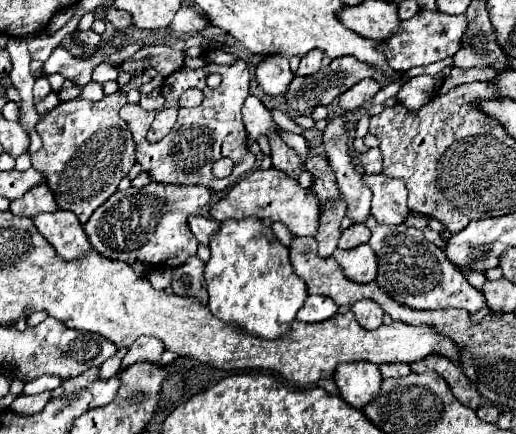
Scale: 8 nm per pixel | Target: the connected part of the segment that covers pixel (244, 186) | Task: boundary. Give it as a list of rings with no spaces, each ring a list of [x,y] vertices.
[[[269,168],[269,170],[255,170],[249,176],[245,176],[239,184],[231,188],[227,196],[223,196],[209,214],[215,220],[227,220],[227,218],[247,218],[255,216],[259,220],[271,220],[271,222],[283,222],[293,236],[315,236],[319,226],[319,202],[315,196],[311,196],[309,188],[299,188],[297,180],[283,174],[281,170]]]

